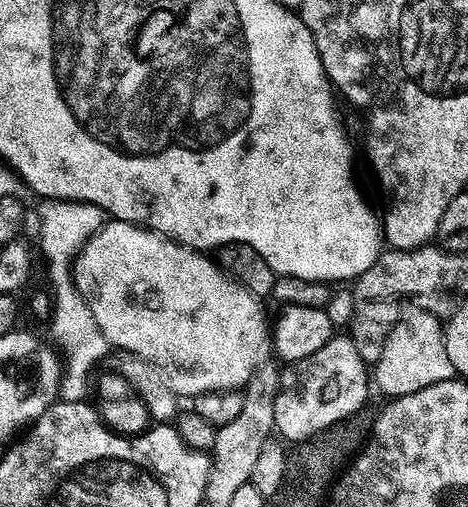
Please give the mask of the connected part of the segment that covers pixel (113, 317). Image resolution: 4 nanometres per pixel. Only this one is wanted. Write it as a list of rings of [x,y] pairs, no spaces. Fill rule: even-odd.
[[[116,220],[106,221],[101,229],[96,230],[85,245],[78,250],[77,255],[72,260],[71,269],[73,271],[73,283],[77,285],[77,291],[87,300],[87,308],[91,308],[91,316],[95,316],[95,324],[103,332],[103,336],[108,340],[110,347],[127,354],[138,354],[144,362],[150,362],[153,366],[158,366],[162,374],[169,382],[171,389],[179,396],[192,396],[202,394],[211,390],[235,390],[244,387],[261,365],[266,357],[265,353],[271,350],[271,326],[265,323],[265,310],[262,299],[257,298],[251,292],[234,282],[217,265],[216,261],[208,253],[200,250],[192,250],[190,246],[182,246],[180,242],[175,242],[169,238],[162,238],[155,230],[150,230],[143,226],[136,226],[130,222],[119,222]]]

